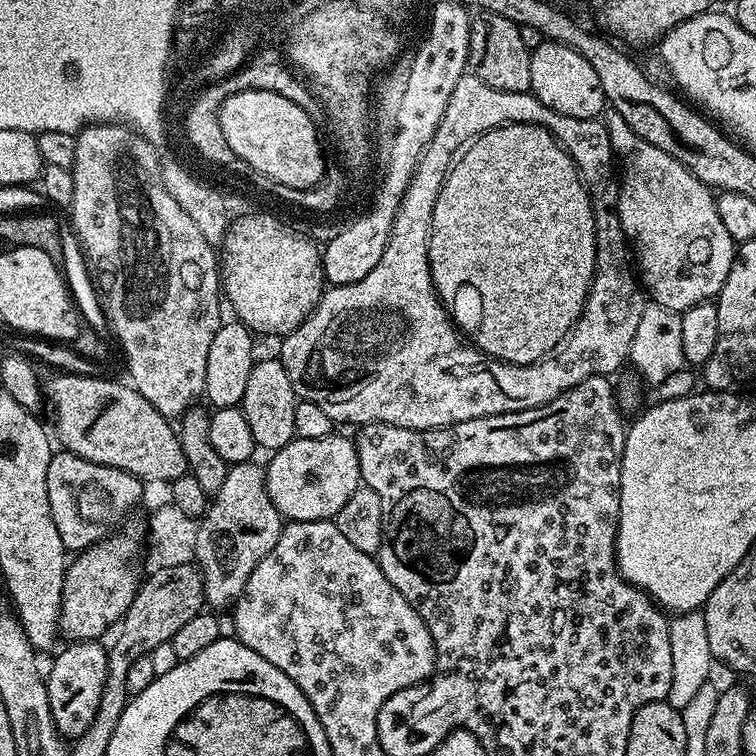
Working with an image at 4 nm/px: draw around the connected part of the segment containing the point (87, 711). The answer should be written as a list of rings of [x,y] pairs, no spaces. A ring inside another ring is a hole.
[[[100,642],[69,643],[69,648],[61,647],[55,653],[56,661],[53,662],[52,669],[47,669],[50,714],[54,718],[56,729],[69,741],[86,734],[86,730],[90,730],[90,722],[94,722],[94,716],[98,714],[98,702],[102,702],[108,670],[108,654],[105,645],[102,645]]]

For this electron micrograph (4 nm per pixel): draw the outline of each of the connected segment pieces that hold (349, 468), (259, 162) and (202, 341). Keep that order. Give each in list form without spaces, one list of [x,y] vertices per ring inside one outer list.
[[[333,434],[321,440],[291,440],[284,448],[279,448],[271,453],[272,461],[266,464],[264,485],[268,491],[268,497],[274,502],[281,517],[285,521],[293,520],[332,520],[346,506],[346,502],[354,494],[354,490],[361,487],[360,467],[358,466],[358,454],[356,445],[339,434]]]
[[[249,86],[243,90],[226,96],[219,109],[221,134],[237,161],[245,160],[254,171],[276,180],[277,185],[312,188],[321,183],[325,179],[324,152],[320,149],[316,124],[308,117],[309,109],[270,90]]]
[[[89,124],[76,136],[76,160],[71,166],[74,186],[74,202],[70,209],[70,223],[80,241],[80,247],[94,273],[95,287],[98,289],[98,301],[103,308],[111,335],[116,335],[120,348],[124,351],[124,360],[128,363],[128,372],[132,375],[131,387],[153,404],[162,415],[179,418],[201,399],[206,382],[206,354],[210,354],[210,342],[214,342],[214,334],[220,329],[220,304],[222,308],[222,277],[218,263],[217,249],[206,238],[202,238],[202,230],[194,226],[190,214],[174,202],[174,198],[157,179],[156,160],[153,159],[153,141],[148,141],[141,133],[123,124]]]

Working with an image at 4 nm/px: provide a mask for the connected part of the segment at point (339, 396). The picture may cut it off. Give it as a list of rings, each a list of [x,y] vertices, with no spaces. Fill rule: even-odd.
[[[471,74],[461,76],[458,86],[454,86],[454,92],[450,94],[450,100],[446,102],[446,108],[442,114],[442,118],[438,122],[438,128],[434,130],[430,142],[424,147],[424,152],[420,156],[416,172],[413,174],[410,186],[400,203],[398,214],[392,219],[392,233],[388,236],[388,245],[382,254],[382,258],[378,258],[378,266],[374,266],[374,270],[370,270],[370,274],[366,274],[366,278],[362,278],[358,282],[354,282],[353,284],[337,284],[329,287],[321,295],[316,307],[312,309],[311,316],[305,318],[294,331],[289,332],[287,336],[283,337],[281,344],[284,345],[281,346],[280,352],[278,352],[278,358],[286,366],[286,374],[290,374],[290,382],[294,386],[297,397],[300,400],[312,400],[318,406],[322,406],[322,410],[326,410],[326,414],[330,414],[330,418],[334,422],[345,420],[348,424],[356,424],[355,426],[393,424],[394,426],[402,426],[403,428],[448,428],[451,424],[466,422],[474,418],[497,416],[498,414],[506,414],[507,412],[521,412],[527,408],[537,408],[543,404],[549,404],[551,400],[558,398],[562,393],[567,392],[568,389],[582,383],[588,376],[611,377],[613,375],[612,372],[617,371],[616,373],[619,373],[621,371],[619,368],[623,364],[626,364],[632,351],[634,330],[638,330],[638,321],[642,319],[642,310],[646,303],[646,292],[642,287],[641,281],[638,279],[637,269],[634,267],[634,253],[630,247],[628,236],[620,227],[619,210],[617,208],[618,168],[616,164],[615,166],[612,165],[612,160],[614,162],[614,153],[610,144],[610,135],[607,134],[607,128],[604,125],[603,119],[587,120],[586,118],[570,118],[566,114],[558,114],[554,110],[547,108],[537,96],[532,95],[531,91],[507,92],[506,90],[494,90],[490,86],[486,86],[486,82],[482,82],[477,76]],[[504,124],[537,124],[545,128],[564,147],[570,154],[572,161],[575,162],[576,168],[580,171],[580,179],[583,180],[584,187],[588,190],[588,196],[592,199],[594,222],[596,223],[596,276],[592,280],[592,285],[588,291],[588,300],[584,303],[582,314],[576,319],[576,325],[572,327],[572,331],[568,333],[558,351],[555,354],[545,356],[543,360],[540,360],[536,364],[508,364],[504,360],[496,360],[493,356],[487,356],[479,348],[465,342],[456,325],[452,323],[452,318],[448,315],[448,309],[440,303],[440,295],[437,294],[436,287],[432,284],[432,271],[430,270],[430,262],[428,261],[428,234],[432,226],[434,202],[438,198],[441,186],[444,185],[444,179],[448,176],[449,168],[452,167],[458,153],[465,145],[475,140],[477,136],[480,136],[484,132],[501,128]]]

